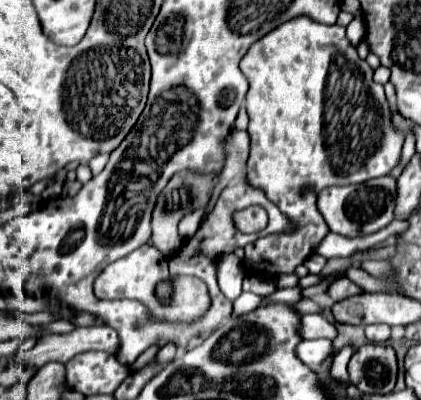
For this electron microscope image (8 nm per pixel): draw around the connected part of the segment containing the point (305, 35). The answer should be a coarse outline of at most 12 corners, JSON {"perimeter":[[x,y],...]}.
{"perimeter":[[345,27],[247,51],[245,179],[299,223],[243,265],[295,273],[319,191],[389,175],[405,133]]}

